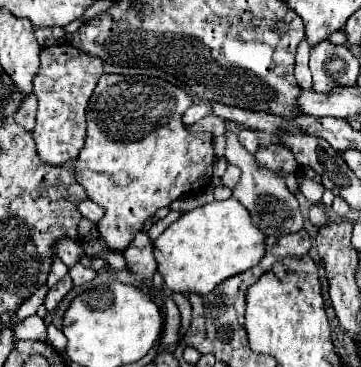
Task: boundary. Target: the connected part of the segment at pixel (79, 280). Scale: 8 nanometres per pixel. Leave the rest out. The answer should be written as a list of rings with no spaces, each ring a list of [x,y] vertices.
[[[75,264],[75,266],[69,268],[69,276],[73,278],[75,286],[83,286],[83,284],[87,284],[89,280],[95,278],[95,270],[91,270],[91,268],[85,270],[83,264]]]

